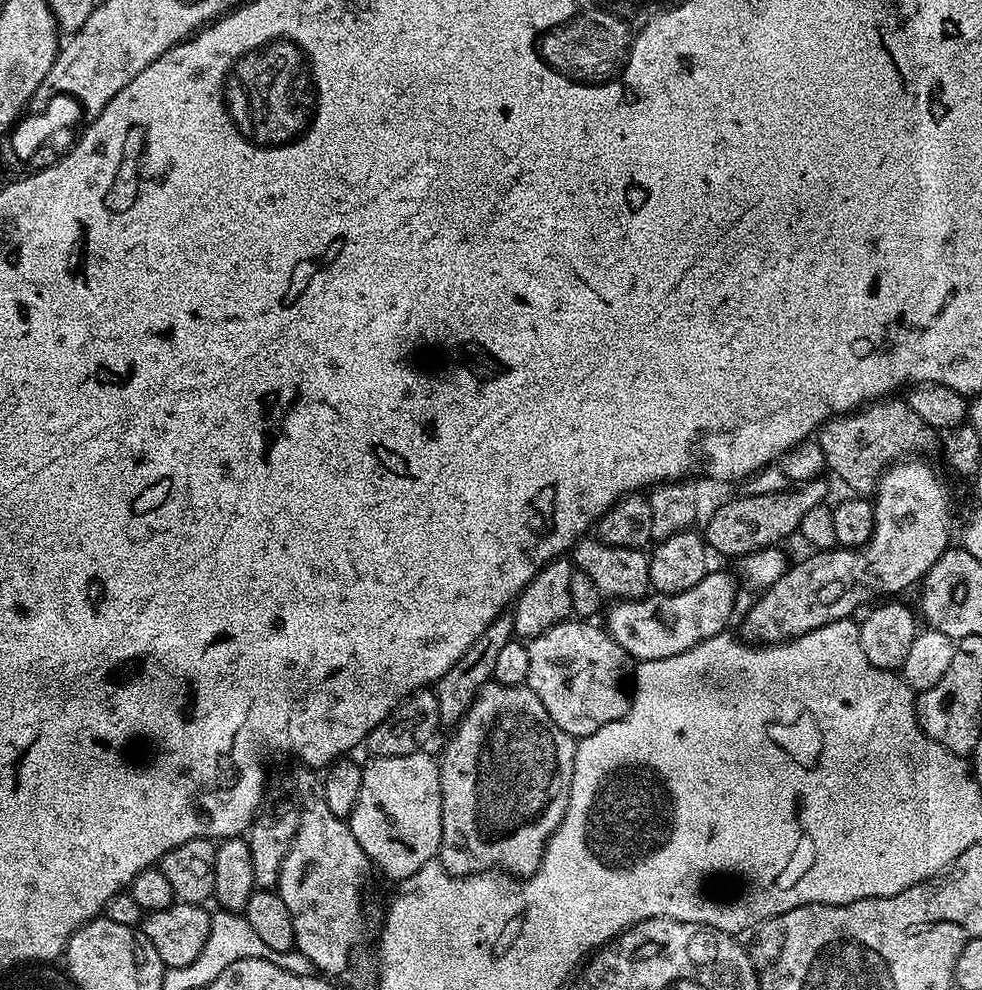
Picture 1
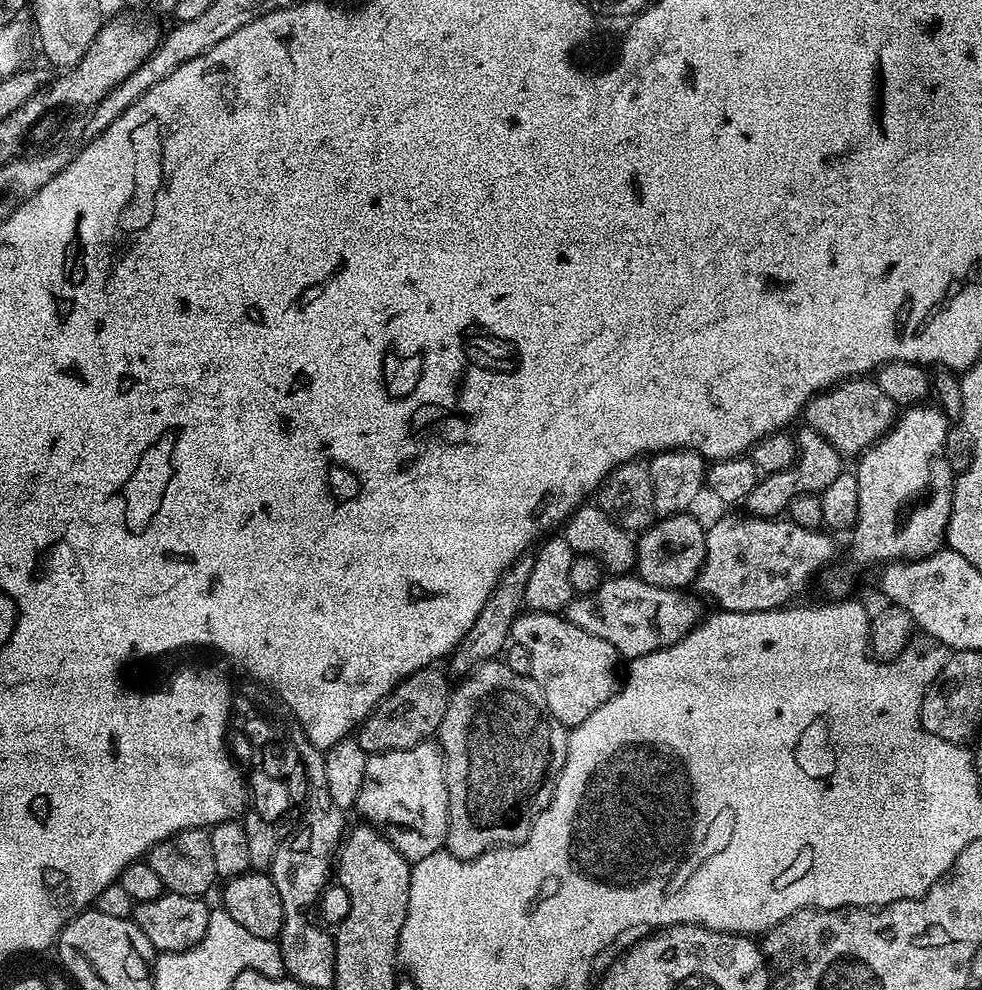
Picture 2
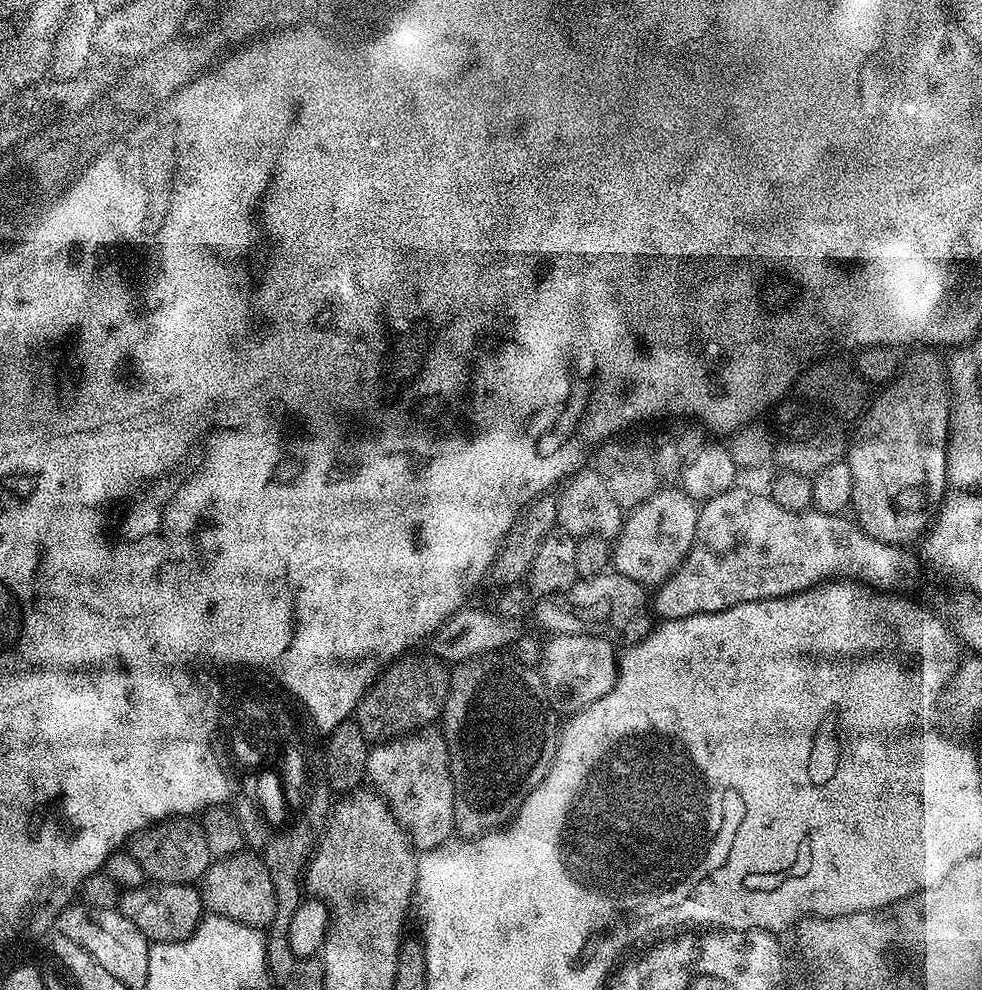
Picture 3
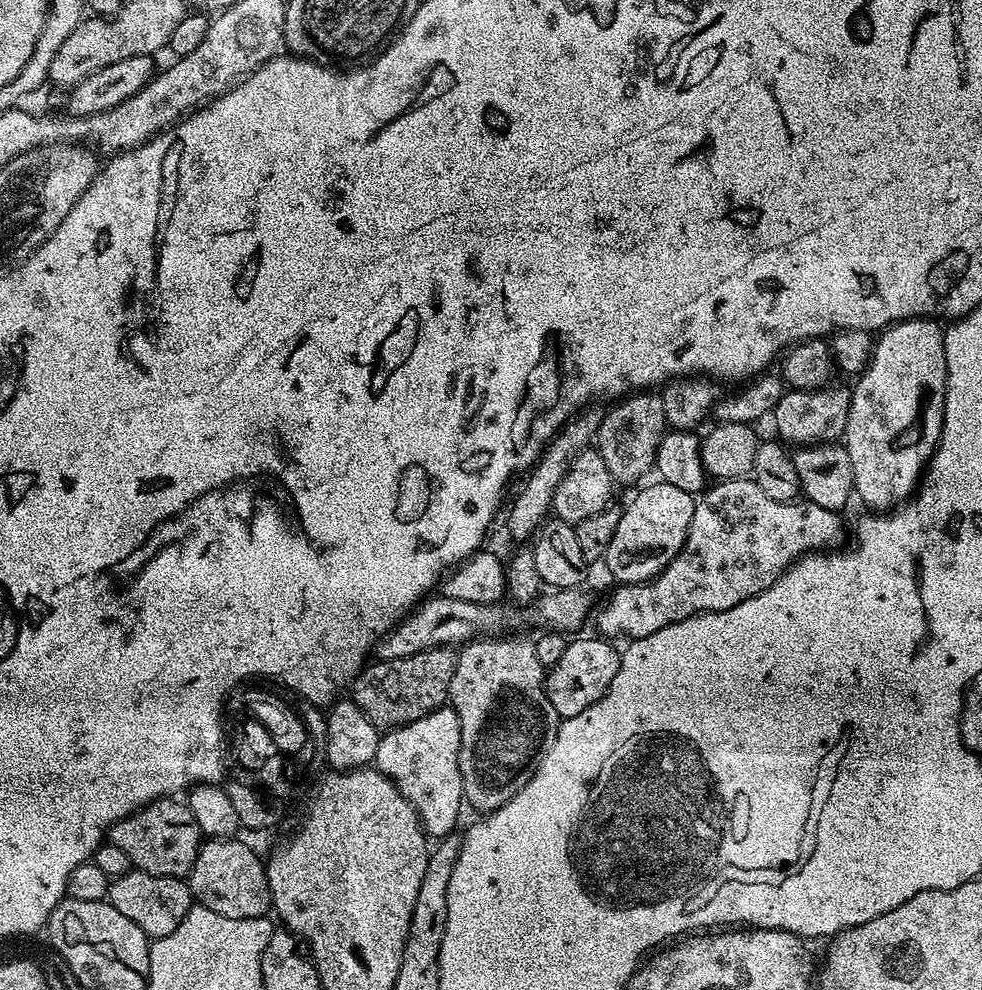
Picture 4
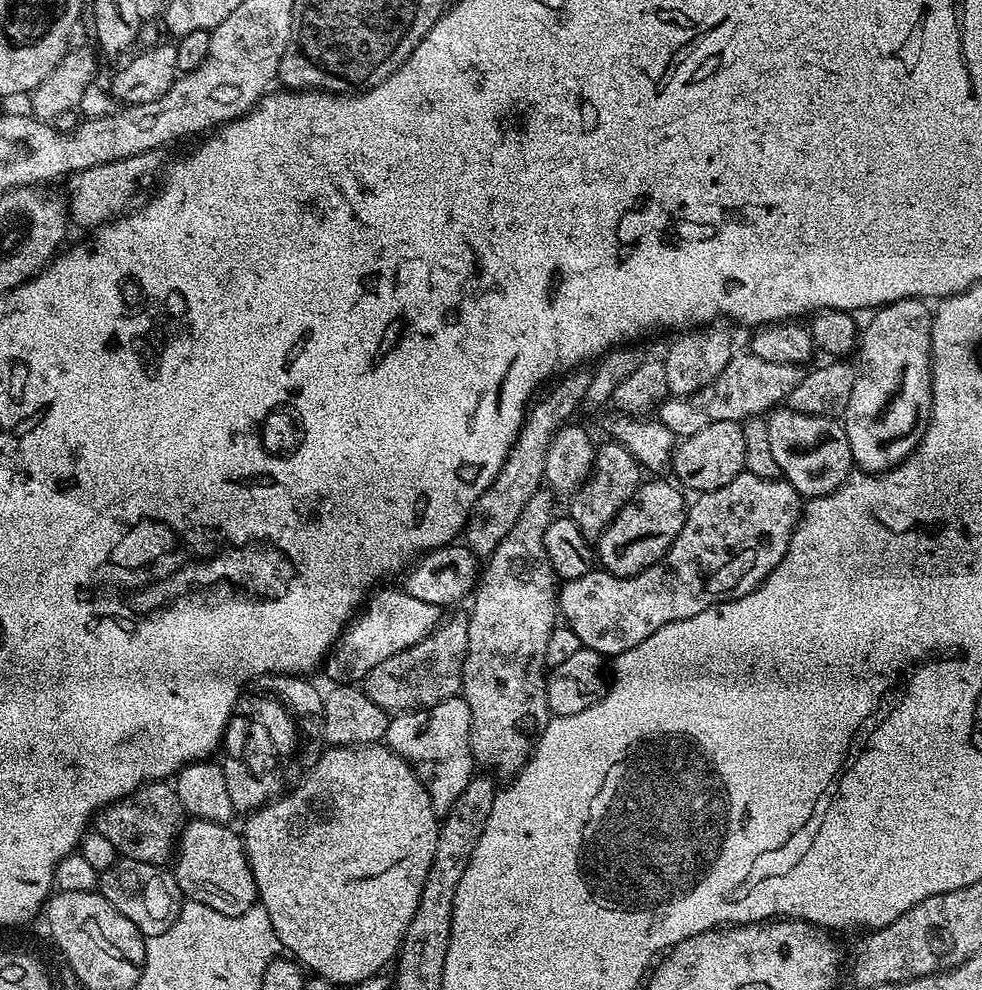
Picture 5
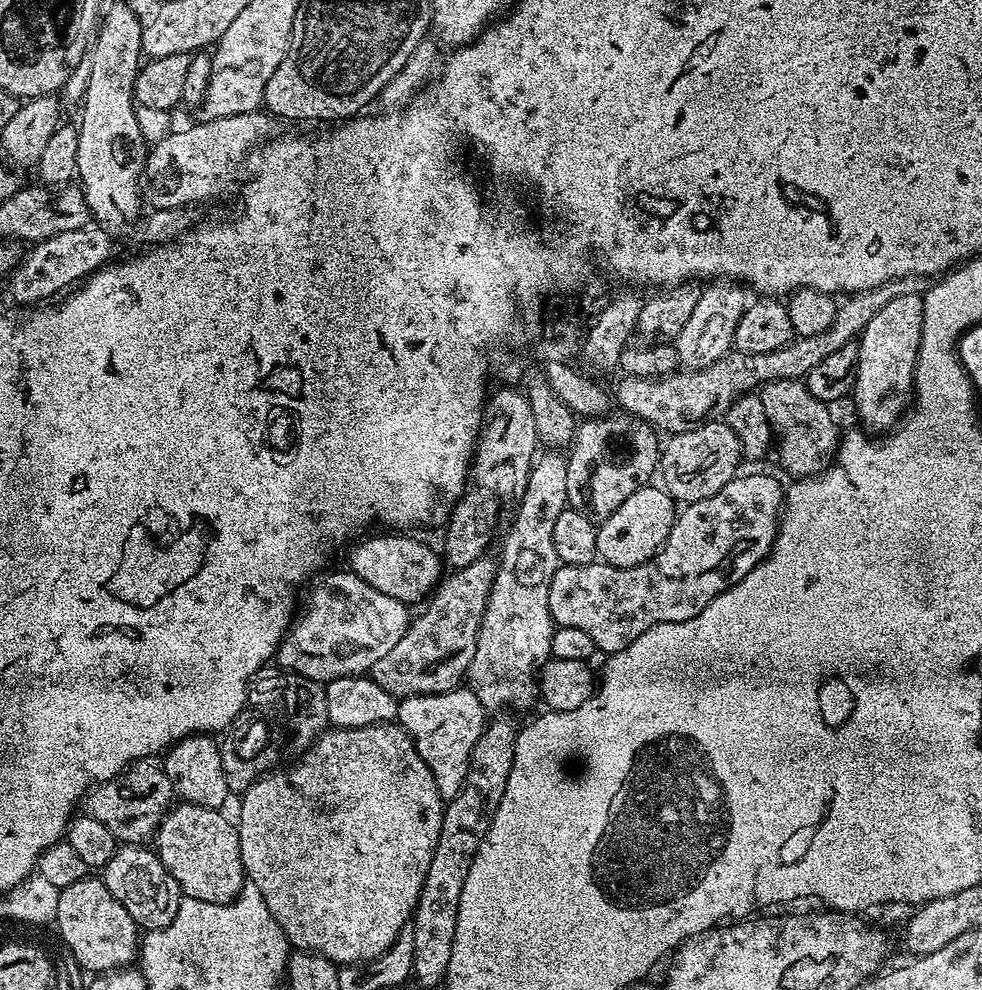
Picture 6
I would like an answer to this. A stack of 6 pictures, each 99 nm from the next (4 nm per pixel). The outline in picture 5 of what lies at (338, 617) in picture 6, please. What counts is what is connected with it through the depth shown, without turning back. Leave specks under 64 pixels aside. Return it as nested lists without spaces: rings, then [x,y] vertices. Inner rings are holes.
[[[388,586],[377,587],[367,597],[366,603],[352,617],[348,627],[341,632],[340,639],[336,641],[327,657],[326,669],[328,668],[328,676],[332,682],[363,681],[364,676],[370,674],[370,670],[374,670],[374,666],[378,666],[378,662],[386,662],[386,658],[390,658],[390,654],[398,654],[418,642],[422,642],[422,638],[429,636],[440,623],[442,610],[438,606],[434,606],[430,602],[422,602],[418,598],[410,598],[399,587],[384,587]]]

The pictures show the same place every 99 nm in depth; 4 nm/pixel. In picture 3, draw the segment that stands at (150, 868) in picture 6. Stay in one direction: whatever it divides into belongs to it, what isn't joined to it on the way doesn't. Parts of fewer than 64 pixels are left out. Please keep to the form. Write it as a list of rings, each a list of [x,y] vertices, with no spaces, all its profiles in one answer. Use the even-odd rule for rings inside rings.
[[[145,882],[141,888],[125,888],[120,893],[118,910],[129,920],[142,930],[142,934],[152,944],[169,944],[170,942],[182,942],[194,934],[194,930],[199,926],[201,920],[206,915],[204,899],[200,897],[199,887],[190,884],[158,884],[155,882]]]

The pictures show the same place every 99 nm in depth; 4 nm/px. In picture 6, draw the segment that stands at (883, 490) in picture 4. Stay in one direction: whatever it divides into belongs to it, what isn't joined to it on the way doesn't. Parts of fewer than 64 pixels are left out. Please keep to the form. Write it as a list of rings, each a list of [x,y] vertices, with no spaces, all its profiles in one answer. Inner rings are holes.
[[[902,295],[894,298],[880,313],[874,314],[874,318],[867,323],[858,338],[859,362],[856,364],[852,399],[856,402],[858,416],[863,422],[861,425],[871,431],[891,431],[911,403],[923,313],[923,297]]]

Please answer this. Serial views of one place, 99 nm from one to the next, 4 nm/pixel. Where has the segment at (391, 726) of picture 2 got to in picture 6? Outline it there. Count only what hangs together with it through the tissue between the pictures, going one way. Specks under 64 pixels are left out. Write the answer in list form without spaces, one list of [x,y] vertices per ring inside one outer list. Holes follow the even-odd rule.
[[[485,554],[465,568],[455,569],[451,573],[453,576],[449,580],[447,577],[435,595],[423,605],[424,613],[409,623],[401,640],[379,662],[374,662],[370,673],[372,680],[397,698],[442,694],[461,687],[478,646],[479,630],[488,609],[496,566],[497,561]]]

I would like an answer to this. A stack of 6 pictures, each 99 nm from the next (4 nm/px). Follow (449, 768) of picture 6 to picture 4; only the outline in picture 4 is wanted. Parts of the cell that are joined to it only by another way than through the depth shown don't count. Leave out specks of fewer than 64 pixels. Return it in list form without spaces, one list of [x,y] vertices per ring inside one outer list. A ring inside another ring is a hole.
[[[445,706],[401,728],[385,731],[378,742],[375,768],[398,786],[420,816],[425,833],[432,838],[443,838],[457,831],[460,804],[462,808],[465,803],[462,770],[458,766],[461,738],[458,714]]]

